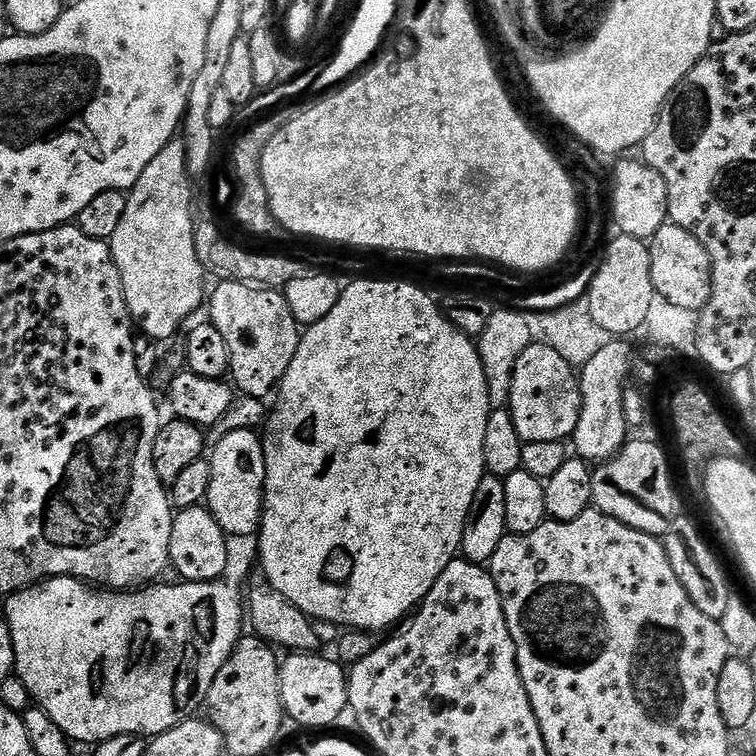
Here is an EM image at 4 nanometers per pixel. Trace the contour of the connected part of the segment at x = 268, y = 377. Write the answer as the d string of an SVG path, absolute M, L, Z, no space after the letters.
M220 280L217 285L207 297L206 312L208 308L209 314L212 315L209 316L211 324L218 330L218 334L222 334L222 338L226 338L226 346L230 350L231 383L239 391L241 388L246 395L253 396L256 400L262 399L263 396L271 397L294 359L294 350L298 350L302 335L301 325L297 324L294 314L290 314L290 306L283 291L242 280Z

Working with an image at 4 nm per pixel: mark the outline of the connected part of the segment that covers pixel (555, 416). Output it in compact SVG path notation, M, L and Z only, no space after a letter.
M531 342L516 352L516 361L512 364L512 381L510 382L510 394L508 395L507 409L514 418L514 427L518 430L518 438L522 438L525 444L530 442L558 442L559 440L567 441L574 434L574 430L578 426L578 414L580 413L580 381L578 379L577 369L570 363L566 362L566 358L562 358L562 354L558 354L558 350L554 350L550 346L539 342Z

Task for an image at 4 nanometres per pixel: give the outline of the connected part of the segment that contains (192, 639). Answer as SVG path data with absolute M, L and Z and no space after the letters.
M53 576L42 580L30 588L19 588L7 597L8 600L2 608L2 614L8 623L12 649L14 650L15 675L26 686L26 690L32 695L33 701L62 730L68 735L69 740L95 746L101 740L109 740L122 734L131 736L142 736L155 738L161 736L166 730L178 726L183 720L195 717L196 712L205 707L208 699L208 691L218 678L218 670L226 666L230 654L236 649L236 643L241 638L246 628L246 604L242 599L242 592L239 592L232 584L227 584L227 579L211 580L201 584L189 584L181 582L174 585L153 583L151 586L141 587L139 590L101 590L96 586L89 586L83 580L75 580L72 576Z

